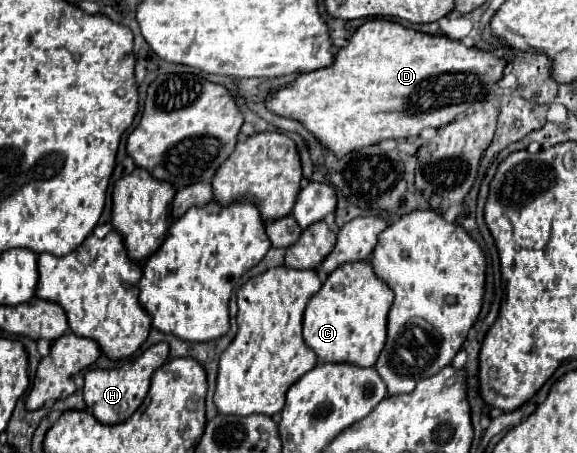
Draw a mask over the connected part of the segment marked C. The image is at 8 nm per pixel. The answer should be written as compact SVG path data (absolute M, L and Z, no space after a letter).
M368 261L346 263L332 271L304 311L304 343L322 363L372 367L386 343L386 315L394 293L376 279Z

